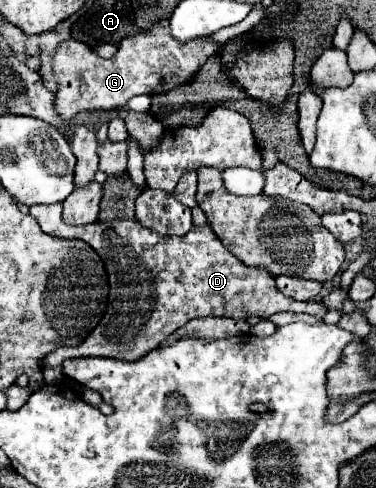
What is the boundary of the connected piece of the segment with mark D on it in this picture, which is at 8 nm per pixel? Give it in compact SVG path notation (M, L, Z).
M58 204L54 206L30 206L30 214L38 220L40 228L56 238L78 238L88 242L98 256L104 260L106 272L108 272L108 284L110 284L110 296L106 312L100 320L100 324L80 342L78 346L60 346L52 354L46 354L40 360L40 368L44 374L46 384L56 384L62 378L62 362L66 358L82 358L82 356L108 356L118 360L138 360L142 354L150 352L154 346L164 342L172 332L182 328L192 318L202 316L228 316L234 320L246 320L250 316L258 318L270 318L276 312L288 310L288 312L306 312L312 316L322 318L328 310L322 300L314 302L298 302L288 296L284 296L276 286L272 276L264 270L264 266L246 266L240 262L232 252L224 248L224 244L218 240L210 224L194 224L190 228L190 234L184 236L158 236L152 230L146 230L136 220L122 220L112 224L110 222L92 222L84 226L70 226L62 220L62 214L58 212Z

